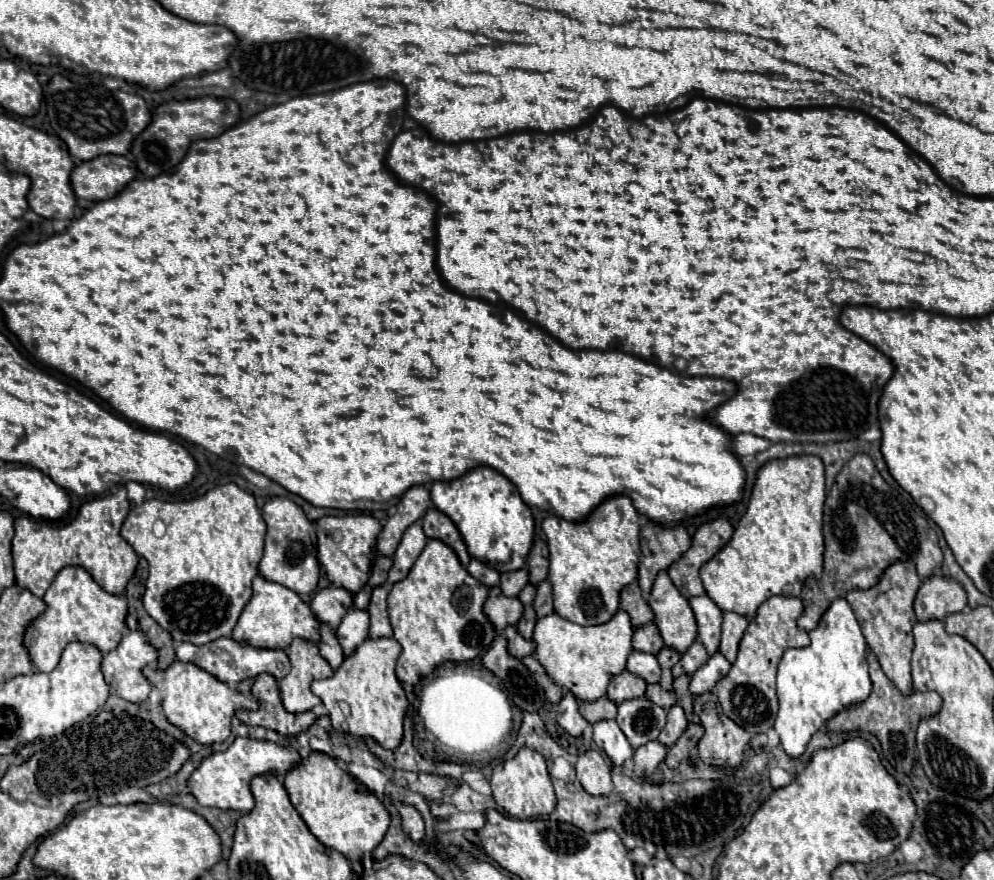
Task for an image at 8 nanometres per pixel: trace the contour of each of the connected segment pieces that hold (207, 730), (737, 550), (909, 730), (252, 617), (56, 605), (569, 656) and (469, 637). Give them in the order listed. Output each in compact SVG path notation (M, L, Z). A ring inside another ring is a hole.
M175 660L167 670L155 670L147 666L143 674L155 688L159 688L163 696L163 712L171 724L179 726L185 734L201 744L215 744L229 738L231 718L245 700L239 690L231 688L227 682L221 682L211 672L199 668L193 662Z
M815 454L787 456L765 462L755 478L745 514L735 526L731 540L701 566L701 580L707 596L723 610L755 616L757 608L771 596L799 596L809 576L823 572L823 502L825 502L825 464Z
M867 650L867 664L869 664L869 674L873 682L873 690L867 700L857 702L839 714L835 714L829 720L829 730L833 732L847 732L847 730L863 730L863 732L873 732L883 746L883 758L893 770L901 770L905 774L911 772L913 762L917 758L915 754L915 730L919 724L919 718L931 716L941 708L941 696L937 692L917 692L913 690L911 694L899 692L899 688L885 676L881 670L875 654Z
M261 574L253 578L253 596L249 604L243 608L239 622L231 634L235 640L243 640L257 648L287 648L293 638L301 636L313 642L319 642L319 620L311 610L309 602L305 602L297 592L281 586L277 582L265 580Z
M65 566L51 582L43 600L47 602L47 610L33 620L25 632L25 646L29 648L37 670L51 672L59 664L61 652L69 642L77 640L93 644L103 654L115 650L121 642L125 632L127 600L125 596L105 592L83 566Z
M617 610L617 614L609 622L599 626L579 626L575 622L559 618L559 614L553 612L539 618L535 624L535 658L547 670L551 680L573 692L577 700L597 700L607 692L609 680L625 670L627 656L633 650L631 636L633 624L631 616L625 610Z
M437 538L429 540L425 550L409 570L407 578L393 584L387 598L393 636L403 648L397 660L397 678L401 682L417 684L423 676L427 676L437 664L445 660L469 662L483 654L497 636L495 626L491 626L491 622L487 622L487 616L483 614L487 594L489 588L461 566L451 546L439 542ZM461 586L471 588L471 604L463 614L459 614L451 604L453 592Z

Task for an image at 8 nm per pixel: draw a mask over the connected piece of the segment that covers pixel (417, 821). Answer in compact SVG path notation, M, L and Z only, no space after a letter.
M397 804L397 808L399 808L401 818L403 818L403 830L405 830L405 834L407 834L411 840L415 840L415 842L423 840L423 836L425 836L425 830L423 830L423 828L425 828L425 826L423 826L421 814L419 814L415 808L403 806L403 804Z

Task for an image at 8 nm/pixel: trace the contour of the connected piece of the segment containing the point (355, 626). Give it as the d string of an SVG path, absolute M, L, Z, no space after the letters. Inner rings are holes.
M347 610L341 626L337 628L337 638L343 646L345 656L349 656L365 638L369 636L369 614L367 610Z

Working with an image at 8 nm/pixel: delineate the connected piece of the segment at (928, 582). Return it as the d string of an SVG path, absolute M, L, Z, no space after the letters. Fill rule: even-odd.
M929 576L923 580L915 596L917 620L945 620L953 612L961 612L967 606L967 592L951 576Z

